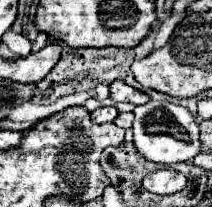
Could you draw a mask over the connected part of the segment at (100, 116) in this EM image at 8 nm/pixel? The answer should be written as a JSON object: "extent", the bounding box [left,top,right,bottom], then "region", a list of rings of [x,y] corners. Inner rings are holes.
{"extent":[91,107,117,123],"region":[[[99,107],[99,109],[95,109],[91,115],[93,115],[93,121],[95,123],[107,123],[107,121],[115,121],[115,117],[117,117],[117,109],[115,107]]]}

